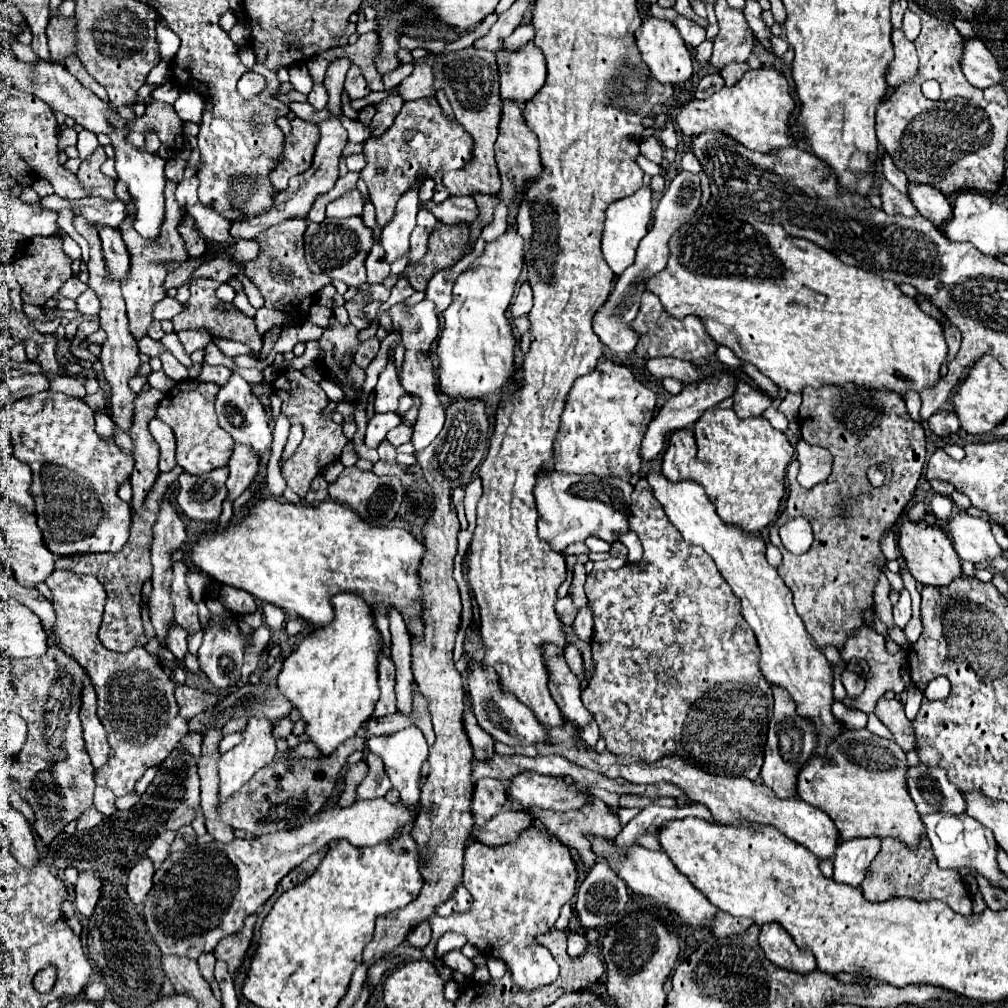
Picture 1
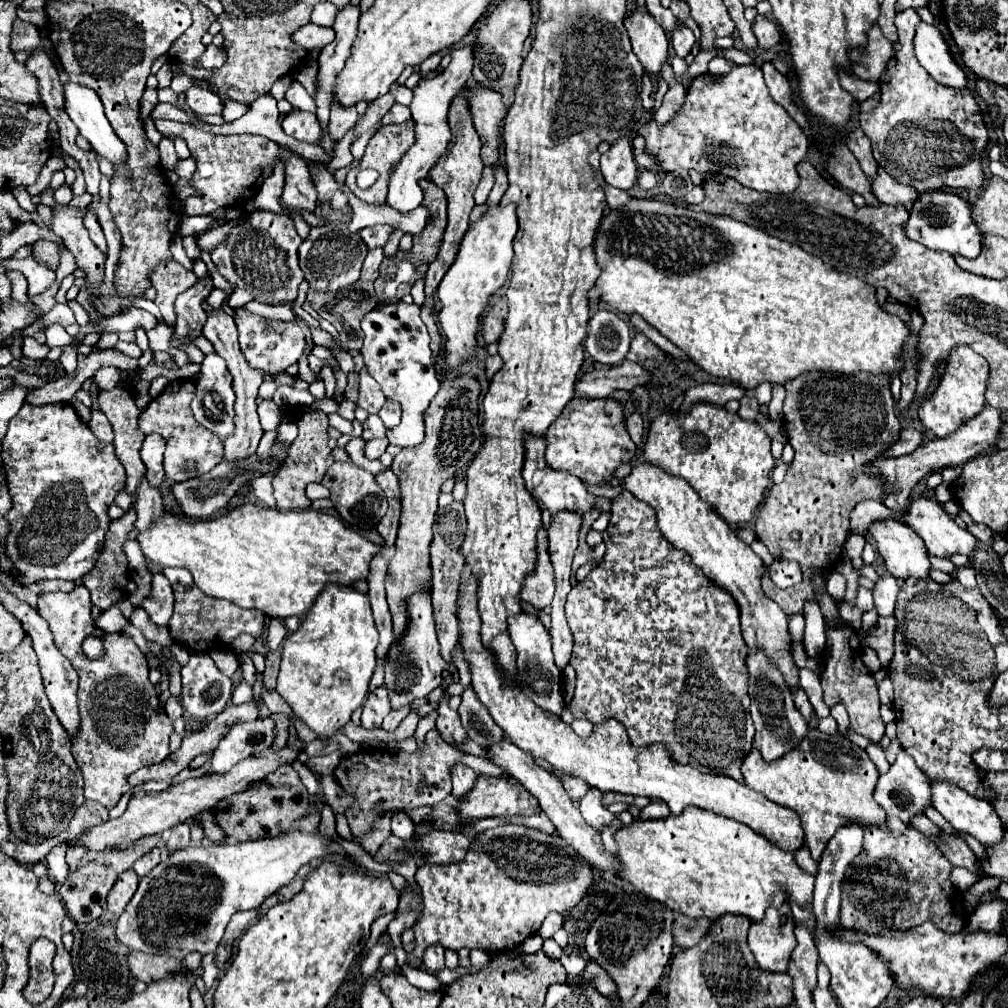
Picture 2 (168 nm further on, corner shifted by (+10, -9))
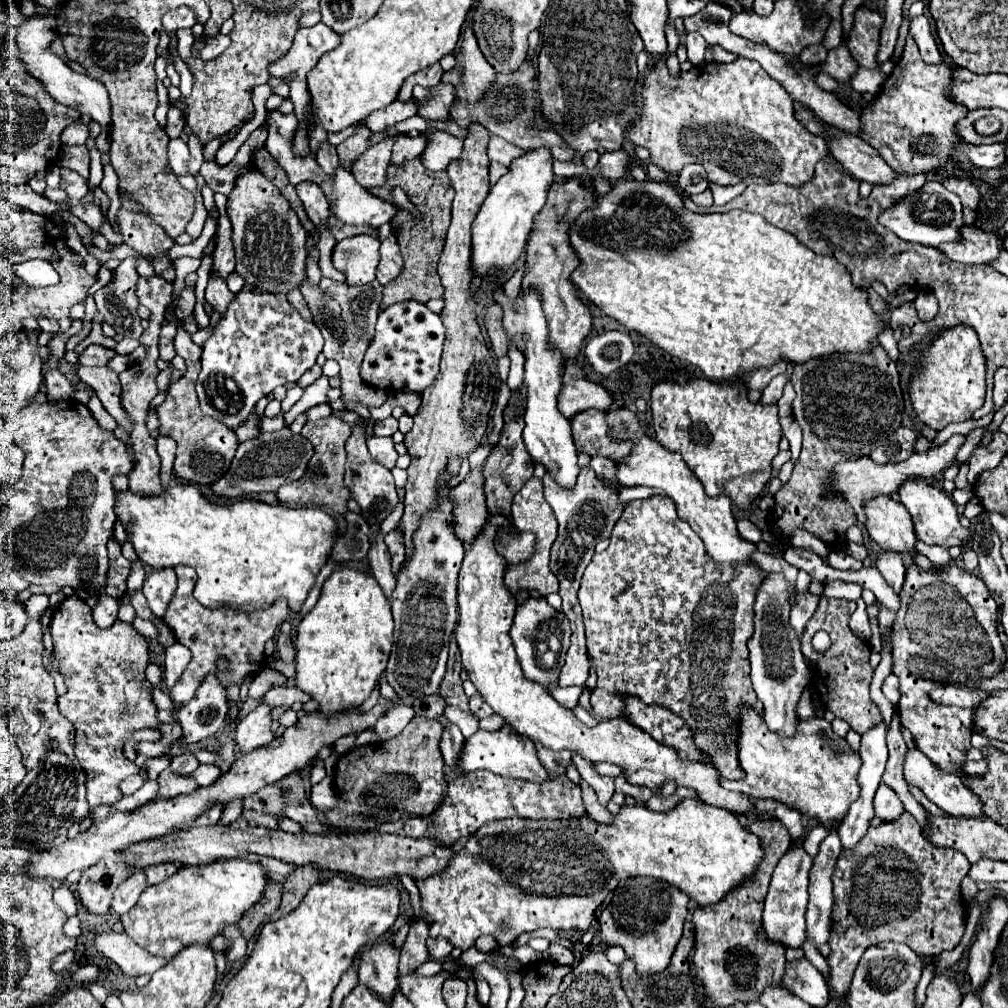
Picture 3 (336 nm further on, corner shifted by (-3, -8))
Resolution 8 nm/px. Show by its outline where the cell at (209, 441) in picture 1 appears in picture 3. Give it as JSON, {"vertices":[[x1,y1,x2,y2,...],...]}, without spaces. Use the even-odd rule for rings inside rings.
{"vertices":[[185,288,179,296,179,302,177,302,177,310,175,310,175,316,177,316,177,336,173,340,175,344,175,352,179,356,185,358,187,362,187,372,183,378,179,378,177,382,173,382,167,390,167,396,165,396,165,402,157,406,157,416,159,416,159,432,165,434,165,436,171,436,175,442,177,442,177,458,175,458,175,474,191,484,197,484,197,486,207,486,207,484,213,484,213,480,219,480,225,470,229,468,233,456,235,456,235,450,239,446,237,442,237,436,233,430,225,428,225,424,221,424,219,420,213,420,209,416,205,416,199,408,199,400,197,400,197,392,195,392,195,382,197,382,197,376,199,376,199,370,201,370,201,346,197,346,193,340,191,340,191,334,183,328,183,320,187,318,187,314,193,312,193,306,195,306,195,292,193,288]]}

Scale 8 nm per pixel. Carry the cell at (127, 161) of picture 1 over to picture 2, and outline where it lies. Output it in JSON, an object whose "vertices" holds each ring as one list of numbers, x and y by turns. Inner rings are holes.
{"vertices":[[72,81,64,83,64,111,78,127,80,135,86,137,92,149,112,163,126,163,126,147,122,139,114,133,112,125,104,115,104,107,96,91,76,85]]}

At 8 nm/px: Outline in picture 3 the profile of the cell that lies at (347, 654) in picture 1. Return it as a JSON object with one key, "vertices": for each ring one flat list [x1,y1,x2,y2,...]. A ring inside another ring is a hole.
{"vertices":[[337,568,325,580,315,608,297,626,295,648,299,656,295,666,295,686,305,694,309,694,319,704,319,710,327,716,357,710,359,704,363,704,371,696,379,676,385,672,391,646,393,646,391,604,385,598,383,590,379,588,377,580,359,570]]}

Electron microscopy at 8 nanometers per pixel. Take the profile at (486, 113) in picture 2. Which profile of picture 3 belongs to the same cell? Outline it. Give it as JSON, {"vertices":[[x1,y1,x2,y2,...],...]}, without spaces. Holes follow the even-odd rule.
{"vertices":[[467,22,465,32,463,32,463,42,461,42,461,54,457,56,457,64,451,72,445,72,443,80,451,82,457,86,459,100,477,104,481,96,485,96,485,90,489,84,493,84,495,72,491,64,483,58,477,40,473,36,471,24]]}

